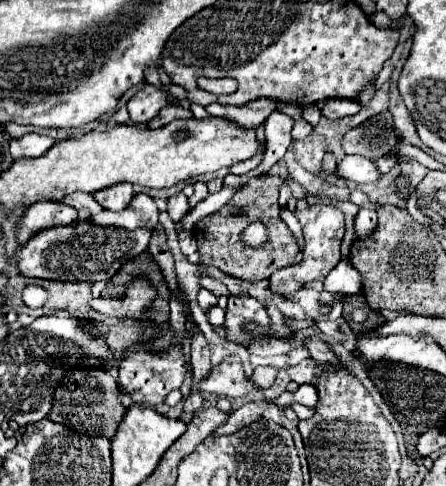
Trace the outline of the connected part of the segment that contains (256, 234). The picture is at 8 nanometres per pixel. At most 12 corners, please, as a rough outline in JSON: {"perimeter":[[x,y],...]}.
{"perimeter":[[250,222],[244,230],[244,244],[258,248],[268,242],[268,228]]}

